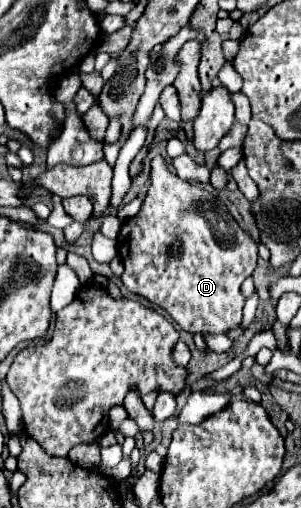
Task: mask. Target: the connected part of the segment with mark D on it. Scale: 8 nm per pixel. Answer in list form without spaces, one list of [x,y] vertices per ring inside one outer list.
[[[158,156],[152,160],[152,174],[150,174],[150,188],[148,188],[148,194],[144,198],[144,206],[142,210],[128,218],[124,224],[122,224],[122,230],[120,230],[120,238],[118,238],[118,256],[122,258],[122,264],[124,264],[124,274],[122,274],[122,282],[124,286],[132,292],[132,294],[140,294],[144,296],[146,300],[150,300],[152,304],[160,306],[162,310],[166,310],[178,324],[180,328],[184,328],[186,332],[190,334],[204,334],[204,332],[210,332],[210,334],[226,334],[230,328],[238,328],[240,326],[240,320],[242,320],[242,306],[244,306],[244,296],[240,294],[240,286],[242,282],[252,276],[254,268],[256,268],[256,260],[258,260],[258,244],[256,240],[238,226],[238,222],[232,218],[232,214],[228,212],[226,204],[220,202],[214,194],[210,194],[208,190],[200,188],[200,186],[192,186],[184,180],[180,180],[176,174],[172,174],[166,166],[166,162]]]

